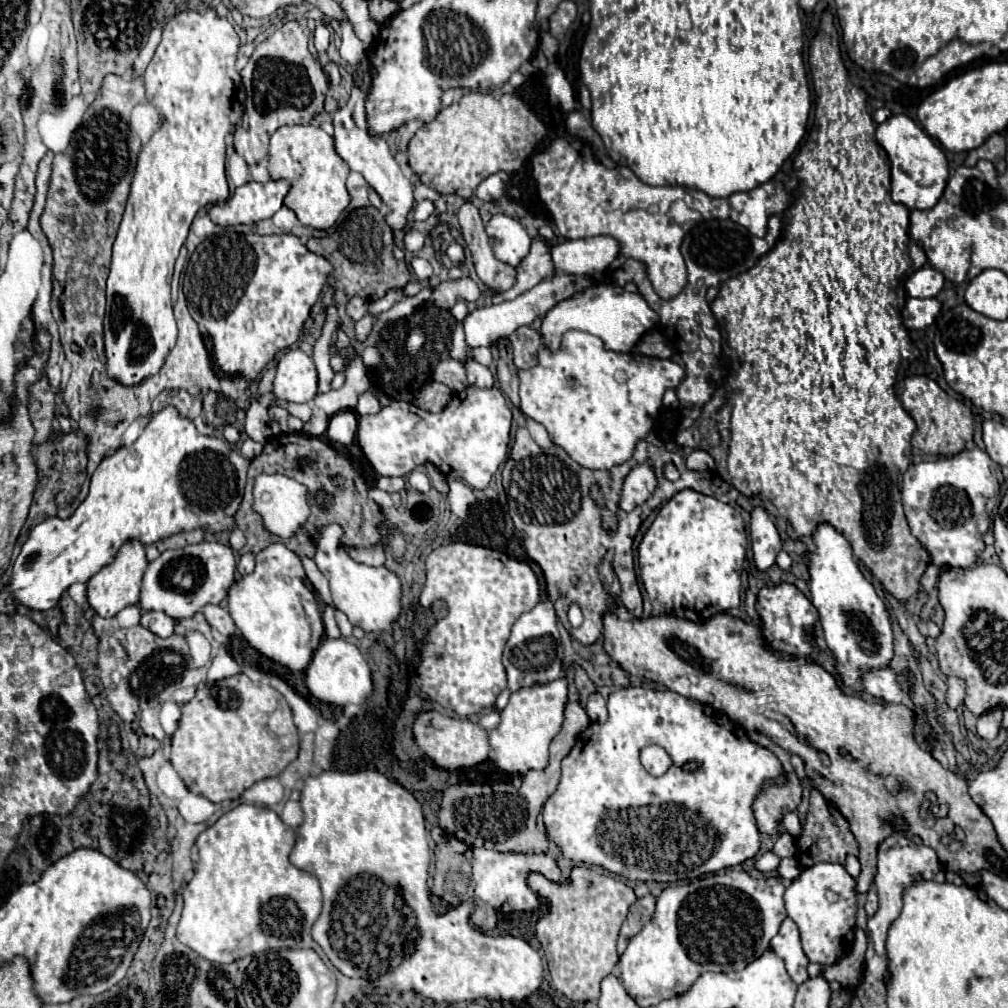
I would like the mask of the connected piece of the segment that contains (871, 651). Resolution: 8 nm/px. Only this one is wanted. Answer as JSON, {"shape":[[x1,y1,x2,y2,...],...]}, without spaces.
{"shape":[[819,523,811,535,811,541,815,549,805,553,811,603,819,611,825,639,829,649,835,653,837,671,843,675,843,683,859,691,861,669,885,669,889,659,893,657,891,619,885,609,885,603,875,593,875,587,869,579,865,579,859,565,855,563,849,541,839,531,835,531,835,527,831,527,829,523]]}

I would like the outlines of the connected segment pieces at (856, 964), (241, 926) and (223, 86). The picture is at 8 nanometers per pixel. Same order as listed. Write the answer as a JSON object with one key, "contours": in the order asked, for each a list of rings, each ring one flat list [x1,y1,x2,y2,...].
{"contours":[[[855,929,855,943,851,945,849,955,839,959,839,963,831,967,819,967,819,963,809,963,809,977,825,977,829,983,837,983,845,989,855,989,863,975,863,961,867,949,867,935,863,929]],[[237,805,235,809,231,809,229,813,221,815,211,827,207,827,199,837,197,837,197,849,199,849,199,861,197,861,197,867,195,867,195,877,187,883,187,887,183,889,183,901,185,901,185,907,183,907,183,913,181,913,181,921,179,921,179,927,177,927,177,939,191,947,197,955,201,955,203,959,211,961,211,963,233,963,235,959,241,959,245,955,259,955,267,949,281,949,281,947,287,947,287,949,303,949,303,947,311,947,311,927,313,923,317,921,319,913,321,913,321,887,319,887,319,881,307,873,307,871,301,871,297,869,295,865,289,863,289,853,295,845,295,829,287,827,275,811,267,809,267,807,257,807,257,805]],[[185,9,185,11,181,11,179,15,175,15,175,17,173,17,173,19,171,19,165,27,163,27,163,39,161,39,161,43,159,43,159,47,157,47,157,51,155,51,155,55,153,55,153,59,151,59,149,67,145,69,145,89,147,89,147,99,149,99,149,103,153,103,153,105,161,111,161,115,165,117,165,123,163,123,163,125,161,125,161,129,159,129,159,131,157,131,157,133,155,133,155,135,153,135,153,137,151,137,151,139,143,145,143,149,141,149,141,153,139,153,139,161,137,161,135,177,133,177,133,183,131,183,131,195,129,195,129,199,127,199,127,209,125,209,125,215,123,215,123,221,121,221,121,227,119,227,119,233,117,233,117,239,115,239,115,243,113,243,113,261,111,261,111,271,109,271,109,279,107,279,107,313,105,313,105,319,103,319,103,339,105,339,105,357,107,357,107,367,105,367,105,371,107,371,107,375,111,375,111,379,115,379,117,383,123,383,125,387,133,387,135,383,141,383,143,379,147,379,147,377,155,375,157,371,161,371,161,367,163,367,163,363,165,363,165,359,167,359,167,355,169,355,171,347,175,347,175,341,177,341,177,325,175,325,173,305,171,305,171,277,173,277,173,265,175,265,175,259,177,259,177,255,179,255,179,249,181,249,183,241,187,239,187,233,189,233,189,227,191,227,191,221,193,221,195,213,197,213,201,207,209,205,209,203,225,201,225,199,229,197,229,187,227,187,227,179,225,179,225,135,227,135,227,133,231,133,231,131,235,129,235,125,241,121,241,117,243,117,243,97,245,97,245,95,241,95,241,93,239,93,239,97,241,97,239,105,233,105,233,101,231,101,231,97,233,97,233,93,235,93,235,85,241,81,241,77,239,77,239,73,237,73,237,69,235,69,237,49,239,49,239,37,237,37,237,33,235,33,233,25,231,25,227,19,217,17,217,13,215,13,215,11,197,13,197,11]]]}

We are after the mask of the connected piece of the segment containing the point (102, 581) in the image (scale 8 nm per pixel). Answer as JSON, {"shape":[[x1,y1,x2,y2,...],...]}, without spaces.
{"shape":[[129,541,121,547,117,553,115,561,105,565,97,575,93,575,87,583,87,601,91,609,95,609,97,615,101,617,115,617,121,609,129,605,139,603,139,587,141,587,141,577,143,571,147,569,147,559,145,559,145,547,139,541]]}

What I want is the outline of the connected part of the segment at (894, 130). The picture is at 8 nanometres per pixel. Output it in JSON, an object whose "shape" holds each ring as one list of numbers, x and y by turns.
{"shape":[[895,115,877,125,877,141,891,161,891,197,909,209,931,209,943,195,949,179,949,165,943,149,907,115]]}

